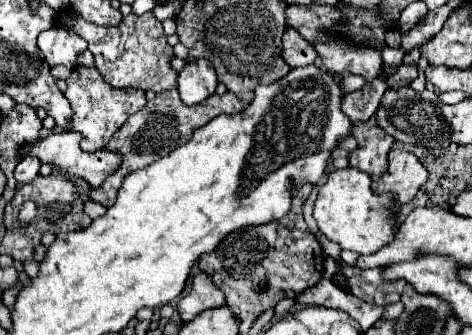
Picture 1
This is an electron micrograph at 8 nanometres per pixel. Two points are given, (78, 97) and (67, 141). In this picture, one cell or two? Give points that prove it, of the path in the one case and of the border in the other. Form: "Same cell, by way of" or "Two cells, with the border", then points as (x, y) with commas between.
Two cells, with the border (70, 131), (79, 132), (79, 134), (81, 134), (82, 142), (80, 143), (80, 147), (85, 152), (91, 153), (97, 152), (97, 150), (106, 149)

